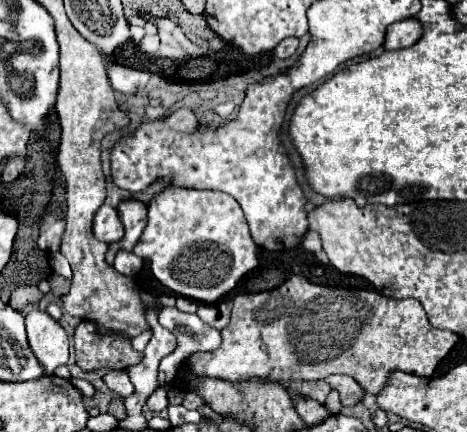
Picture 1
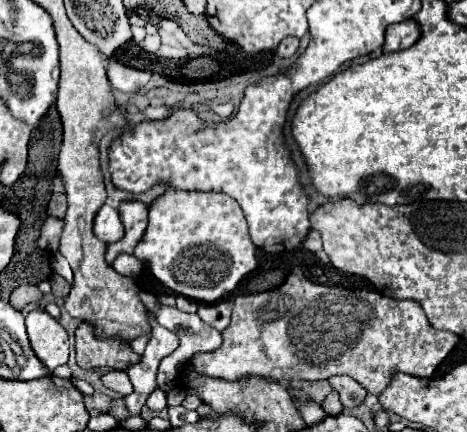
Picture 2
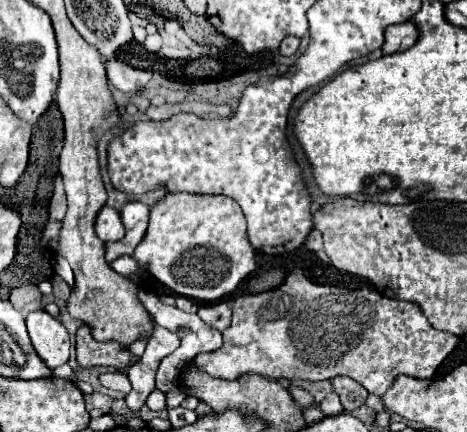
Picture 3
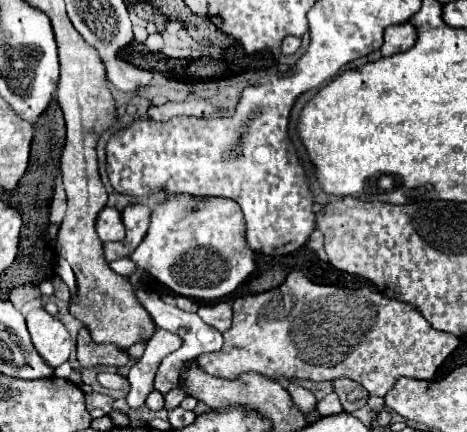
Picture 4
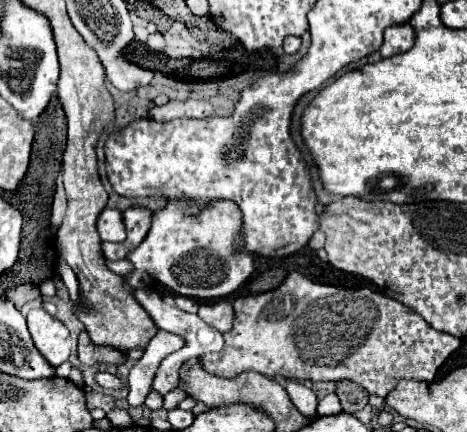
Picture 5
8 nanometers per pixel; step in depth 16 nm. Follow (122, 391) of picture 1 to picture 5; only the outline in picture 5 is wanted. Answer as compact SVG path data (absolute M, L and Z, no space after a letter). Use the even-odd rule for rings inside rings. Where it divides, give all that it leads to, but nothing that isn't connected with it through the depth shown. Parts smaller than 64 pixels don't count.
M98 372L98 374L96 374L96 382L98 382L100 386L104 386L104 388L114 388L114 390L126 388L126 384L124 384L116 374L108 374L108 372Z

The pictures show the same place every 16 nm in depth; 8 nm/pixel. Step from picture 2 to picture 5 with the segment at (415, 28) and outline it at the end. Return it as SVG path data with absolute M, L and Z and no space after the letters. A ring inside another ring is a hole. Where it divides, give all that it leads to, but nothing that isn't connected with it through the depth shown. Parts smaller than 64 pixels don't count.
M400 24L400 26L390 26L384 32L384 44L380 48L382 58L390 58L394 54L406 52L412 48L414 44L414 28L410 24Z

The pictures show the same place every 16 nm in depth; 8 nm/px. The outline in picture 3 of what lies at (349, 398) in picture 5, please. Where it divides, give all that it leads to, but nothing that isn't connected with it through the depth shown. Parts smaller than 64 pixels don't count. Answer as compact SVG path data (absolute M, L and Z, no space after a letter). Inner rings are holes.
M336 376L332 380L328 380L332 384L332 388L338 392L340 396L340 402L346 410L354 410L358 406L362 406L366 402L366 396L368 392L352 378L346 378L346 376Z

